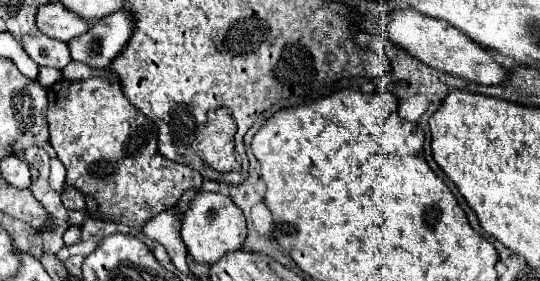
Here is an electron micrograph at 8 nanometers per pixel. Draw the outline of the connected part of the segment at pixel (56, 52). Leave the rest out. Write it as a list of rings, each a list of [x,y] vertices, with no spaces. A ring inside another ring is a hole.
[[[42,32],[24,36],[22,48],[38,66],[50,66],[50,68],[62,70],[66,64],[72,62],[68,44],[64,44],[60,40],[52,40],[48,36],[44,36]]]

